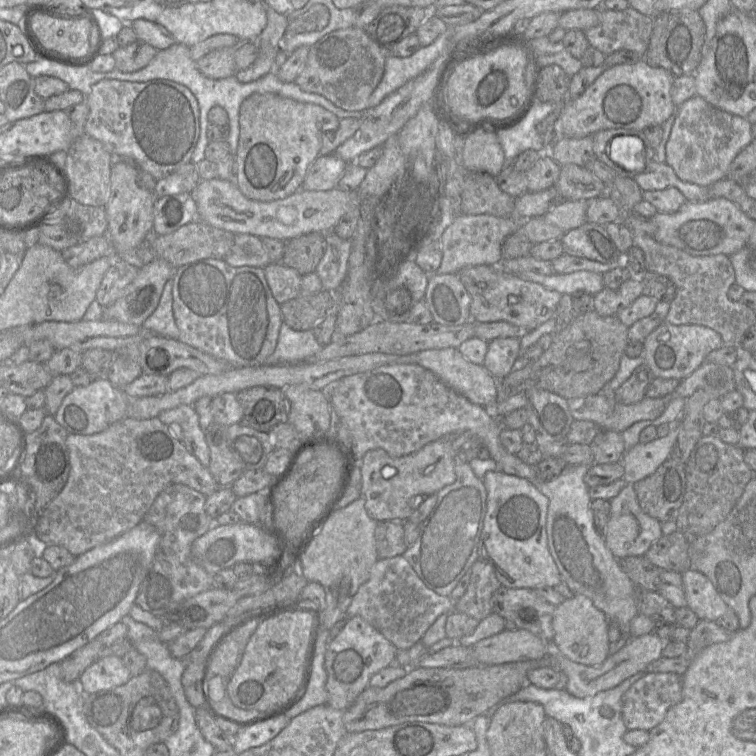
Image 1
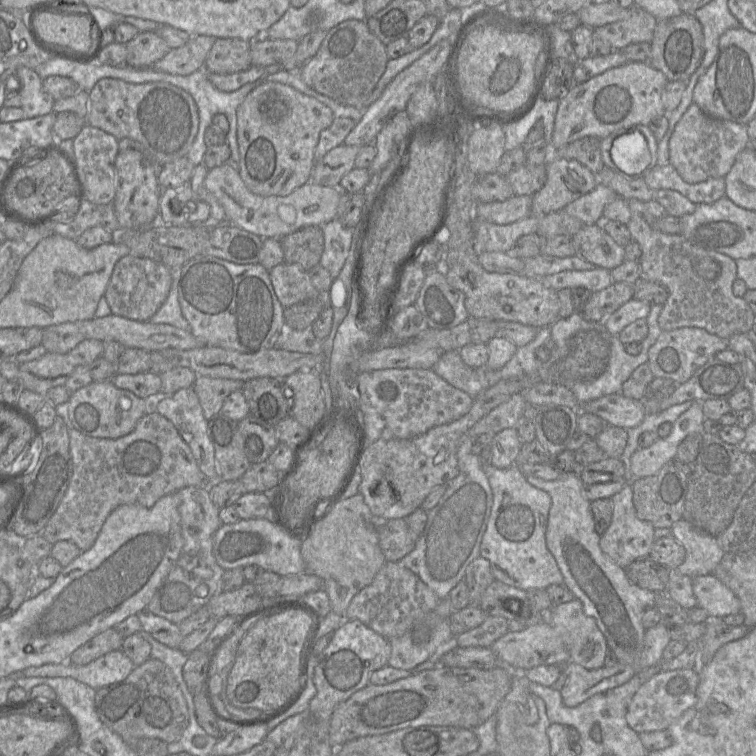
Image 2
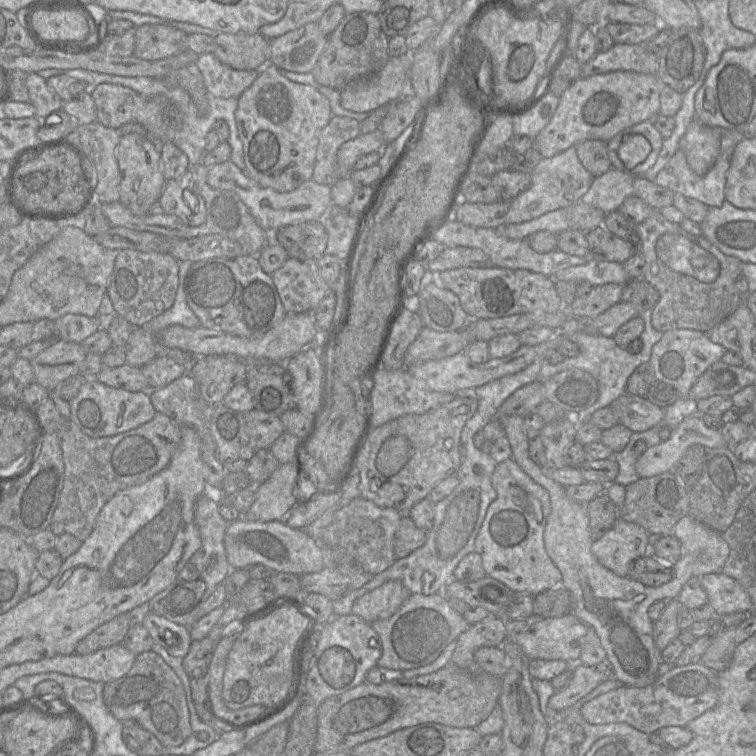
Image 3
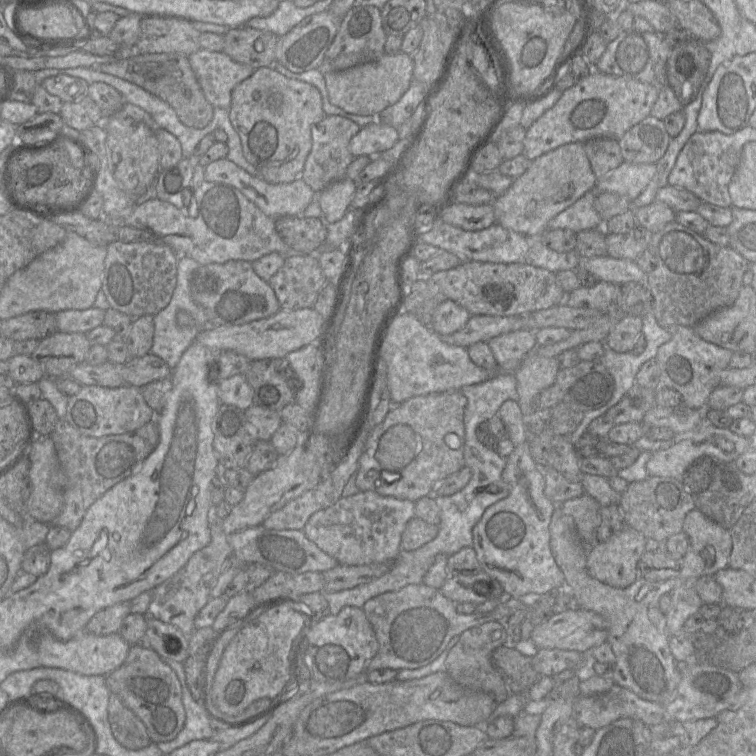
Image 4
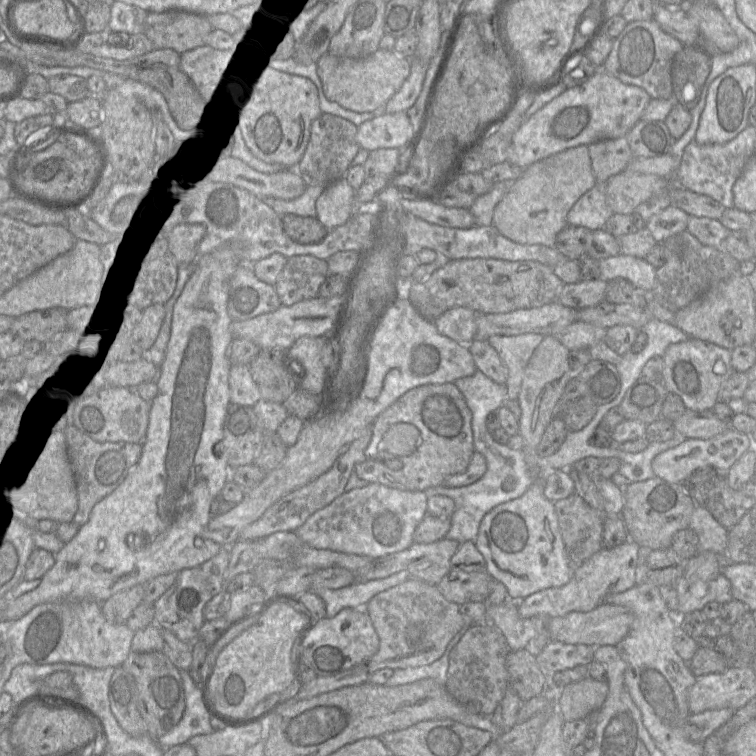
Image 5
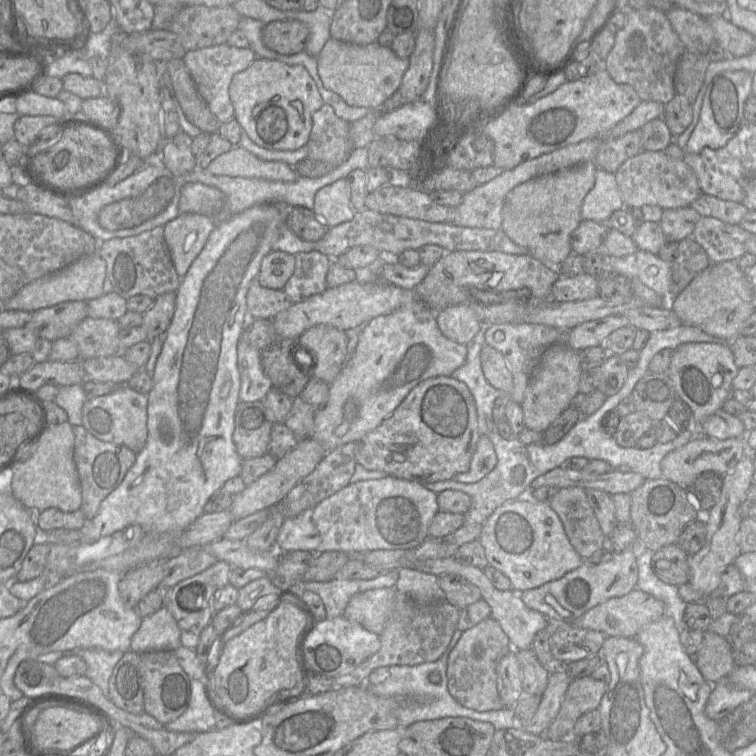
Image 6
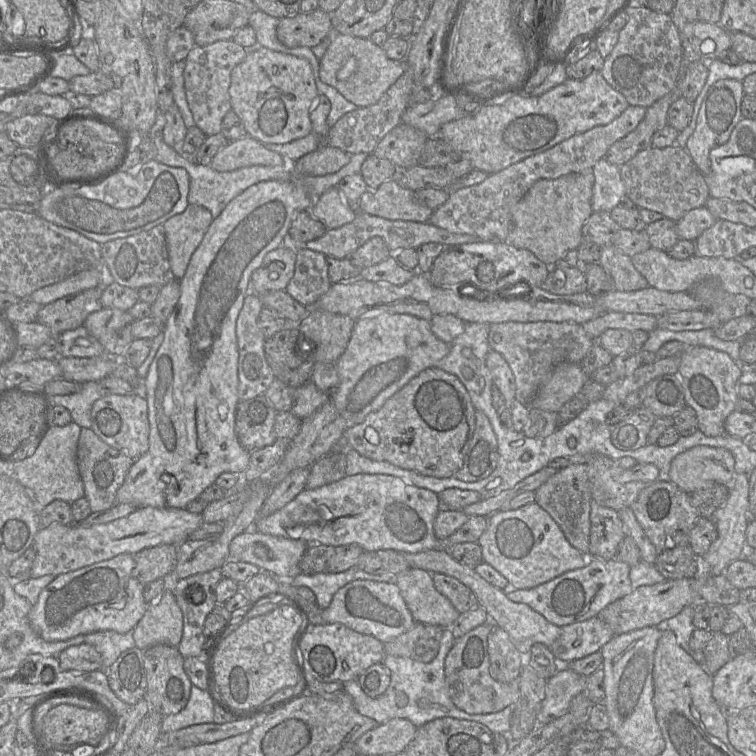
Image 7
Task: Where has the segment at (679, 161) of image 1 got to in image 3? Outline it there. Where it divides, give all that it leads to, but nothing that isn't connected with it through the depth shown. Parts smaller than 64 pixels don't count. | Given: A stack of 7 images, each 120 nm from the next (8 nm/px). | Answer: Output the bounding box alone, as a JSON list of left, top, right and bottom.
[679,118,726,175]

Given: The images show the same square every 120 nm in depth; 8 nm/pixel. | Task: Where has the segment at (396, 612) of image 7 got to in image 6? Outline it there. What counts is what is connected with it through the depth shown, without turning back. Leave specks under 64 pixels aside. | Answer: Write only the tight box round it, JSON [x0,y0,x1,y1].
[343,588,395,635]

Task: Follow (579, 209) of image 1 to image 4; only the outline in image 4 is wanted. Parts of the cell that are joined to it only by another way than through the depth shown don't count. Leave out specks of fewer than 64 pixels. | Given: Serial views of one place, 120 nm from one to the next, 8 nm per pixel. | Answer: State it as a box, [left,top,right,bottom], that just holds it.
[595,161,656,202]

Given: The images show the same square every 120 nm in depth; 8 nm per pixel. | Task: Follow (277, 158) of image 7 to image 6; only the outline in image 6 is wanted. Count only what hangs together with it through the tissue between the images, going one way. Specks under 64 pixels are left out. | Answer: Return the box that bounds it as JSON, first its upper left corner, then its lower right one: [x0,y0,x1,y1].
[206,145,298,182]

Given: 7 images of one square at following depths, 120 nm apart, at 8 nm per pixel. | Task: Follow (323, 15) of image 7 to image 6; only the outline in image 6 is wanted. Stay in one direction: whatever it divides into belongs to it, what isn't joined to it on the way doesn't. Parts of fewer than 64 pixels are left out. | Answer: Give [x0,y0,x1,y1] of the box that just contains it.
[262,20,309,55]

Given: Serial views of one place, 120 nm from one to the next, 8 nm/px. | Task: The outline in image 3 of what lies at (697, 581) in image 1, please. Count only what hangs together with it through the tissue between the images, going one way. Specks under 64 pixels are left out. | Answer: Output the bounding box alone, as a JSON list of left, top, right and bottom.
[700,572,752,617]

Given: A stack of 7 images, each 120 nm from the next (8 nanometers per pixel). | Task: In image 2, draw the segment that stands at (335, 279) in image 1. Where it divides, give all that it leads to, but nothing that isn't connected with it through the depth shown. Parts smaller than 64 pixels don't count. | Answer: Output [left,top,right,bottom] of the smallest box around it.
[319,217,353,278]

